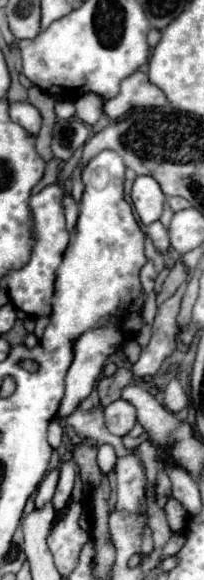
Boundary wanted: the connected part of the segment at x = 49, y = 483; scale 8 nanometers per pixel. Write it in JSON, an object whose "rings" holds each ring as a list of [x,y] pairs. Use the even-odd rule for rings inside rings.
{"rings":[[[51,471],[51,473],[45,475],[45,479],[39,485],[37,497],[35,497],[35,507],[43,507],[43,503],[53,499],[53,493],[55,493],[55,487],[57,487],[57,479],[59,479],[57,471]]]}

